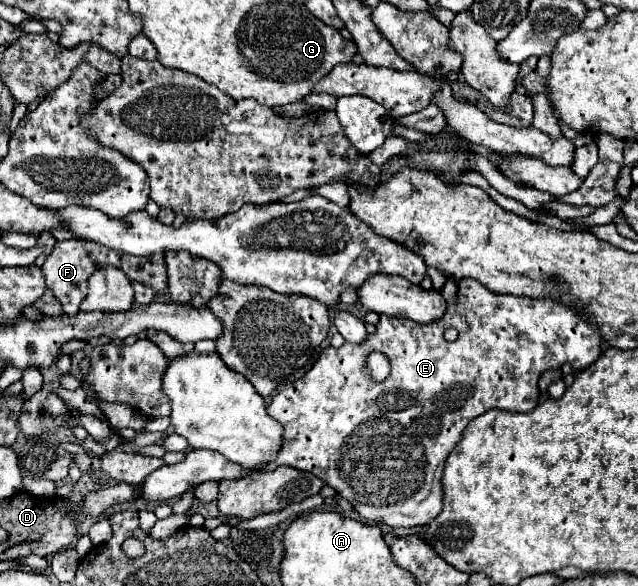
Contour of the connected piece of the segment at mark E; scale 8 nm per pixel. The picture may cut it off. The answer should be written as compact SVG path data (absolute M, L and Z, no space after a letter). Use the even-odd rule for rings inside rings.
M461 279L459 281L459 291L457 291L457 297L455 301L447 303L447 311L441 319L437 321L431 321L431 323L425 323L425 325L419 325L419 323L413 323L409 319L397 319L397 317L387 317L387 315L381 315L379 323L377 323L377 331L375 333L369 333L367 339L361 343L361 345L353 345L353 343L343 343L341 347L327 347L319 359L315 361L315 365L311 367L309 373L305 373L301 379L297 379L295 383L287 385L285 389L281 389L279 393L273 395L273 401L271 405L267 407L267 413L277 419L281 425L283 425L283 437L285 437L285 445L281 447L279 455L275 457L273 463L265 465L263 469L265 471L273 471L277 469L279 465L289 465L289 467L297 467L301 471L309 471L313 475L317 475L325 485L333 487L341 497L345 497L353 507L355 511L361 513L361 517L365 521L371 521L375 525L389 525L389 527L417 527L417 525L427 525L433 517L437 517L437 513L441 511L441 499L443 499L443 493L441 493L441 473L443 473L443 465L445 465L445 459L447 455L451 453L451 449L461 441L463 437L463 431L467 429L469 421L473 421L475 417L483 415L485 411L489 409L507 409L507 411L533 411L539 403L539 389L537 389L537 381L541 377L543 371L547 369L557 369L561 367L563 363L571 363L577 371L585 369L587 365L591 365L597 357L601 355L601 333L597 333L597 325L591 321L589 315L585 313L579 313L575 311L573 307L569 307L567 303L561 303L561 299L557 297L541 297L541 299L531 299L531 297L513 297L513 295L499 295L499 293L491 293L489 289L485 289L481 283L473 281L473 279ZM445 329L457 329L459 331L459 337L455 341L445 341L443 339L443 331ZM367 351L381 351L389 357L391 361L391 375L387 377L387 381L383 383L373 383L365 373L363 373L363 361L365 361L365 353ZM455 391L467 391L467 393L461 393L457 395L457 399L447 399L451 393ZM399 399L405 399L401 403L397 403L397 407L393 407L395 401ZM415 429L415 433L411 435L409 431Z

